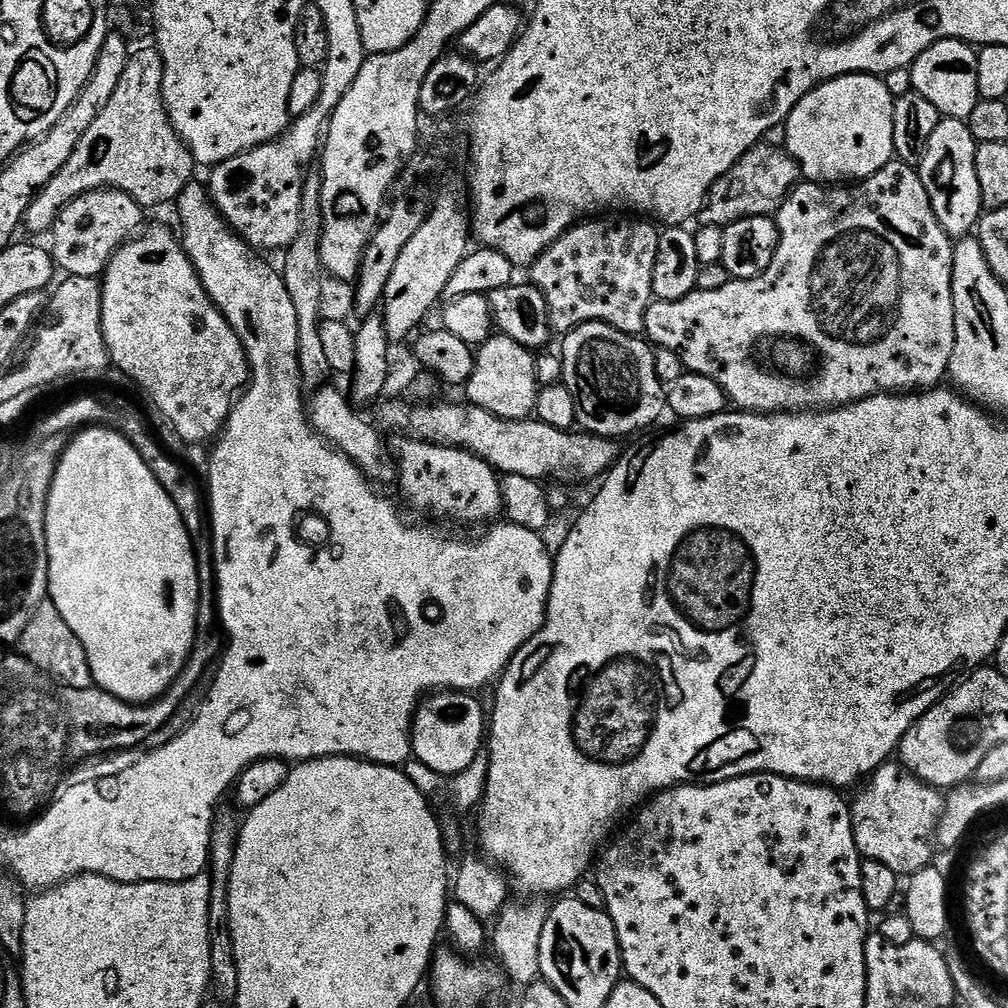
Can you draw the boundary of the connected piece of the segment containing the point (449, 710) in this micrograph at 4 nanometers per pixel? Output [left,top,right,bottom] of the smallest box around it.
[412,690,486,778]

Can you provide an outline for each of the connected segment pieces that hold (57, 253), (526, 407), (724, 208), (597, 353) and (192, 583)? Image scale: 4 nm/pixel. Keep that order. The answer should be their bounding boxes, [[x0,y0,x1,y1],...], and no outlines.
[[50,188,145,277],[466,334,537,420],[699,142,801,228],[558,324,666,438],[46,426,200,704]]

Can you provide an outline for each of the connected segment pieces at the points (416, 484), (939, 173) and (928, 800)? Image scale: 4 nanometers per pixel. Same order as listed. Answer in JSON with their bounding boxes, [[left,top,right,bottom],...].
[[394,438,505,525],[918,119,985,238],[850,762,945,878]]

